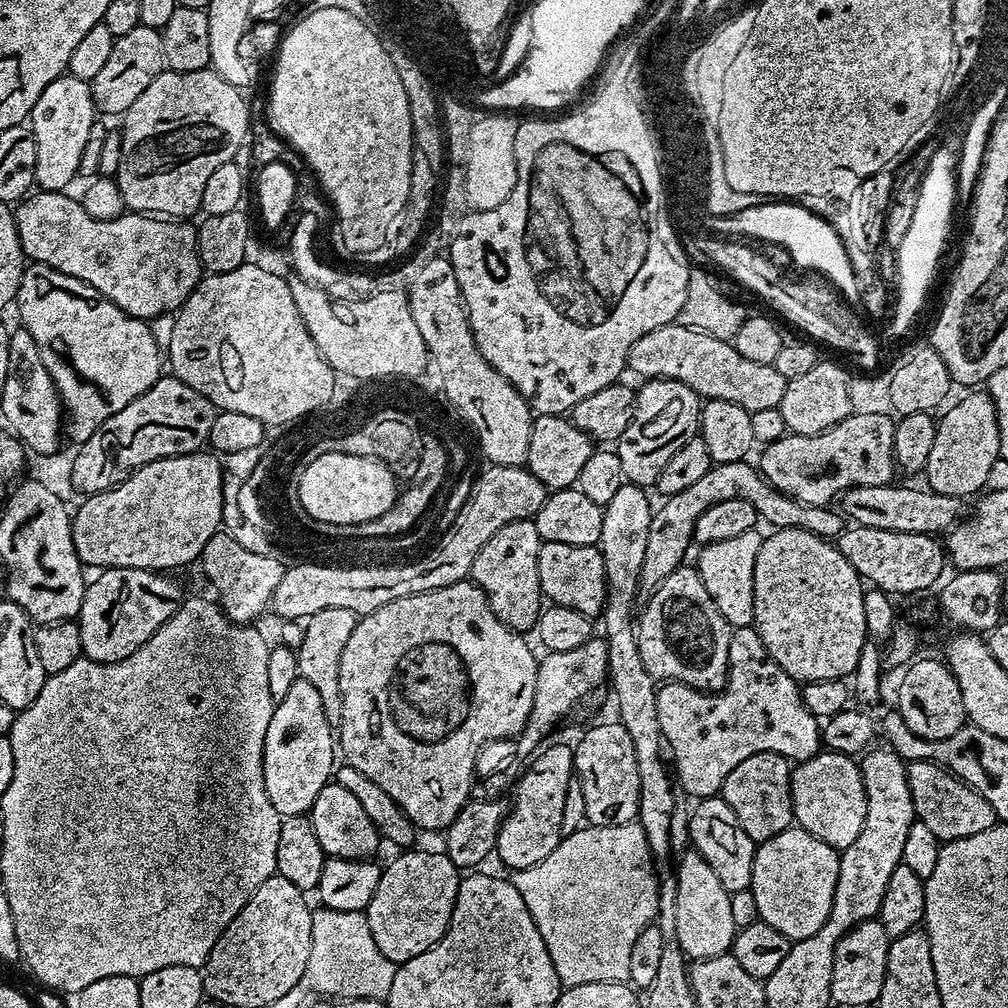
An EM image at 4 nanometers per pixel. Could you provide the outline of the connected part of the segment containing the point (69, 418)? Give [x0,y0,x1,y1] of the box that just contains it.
[14,263,162,442]

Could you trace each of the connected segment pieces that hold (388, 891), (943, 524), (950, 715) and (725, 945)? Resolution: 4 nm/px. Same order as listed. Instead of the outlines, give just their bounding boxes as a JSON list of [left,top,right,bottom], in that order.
[[366,850,462,966],[838,482,966,536],[895,659,966,740],[674,850,738,962]]

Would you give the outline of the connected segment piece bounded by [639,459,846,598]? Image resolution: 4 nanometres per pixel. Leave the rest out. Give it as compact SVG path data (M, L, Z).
M747 459L725 464L713 464L712 469L706 473L694 486L682 490L682 494L674 494L663 501L664 505L657 507L652 514L650 531L646 541L646 554L642 557L642 574L640 575L641 597L653 596L662 582L674 574L684 563L684 555L688 547L693 547L694 522L702 516L703 511L710 510L714 502L722 502L726 498L742 498L749 500L755 506L759 519L764 520L773 529L801 528L815 536L835 538L844 531L846 520L835 507L814 506L806 502L798 502L793 496L782 494L764 479L759 467L748 465Z

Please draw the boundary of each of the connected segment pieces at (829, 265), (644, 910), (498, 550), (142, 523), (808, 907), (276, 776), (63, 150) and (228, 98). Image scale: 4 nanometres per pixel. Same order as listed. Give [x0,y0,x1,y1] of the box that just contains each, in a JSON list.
[[722,202,858,301],[510,822,660,988],[471,519,542,634],[72,450,225,570],[752,826,840,940],[264,679,334,818],[30,74,97,192],[114,70,249,218]]

